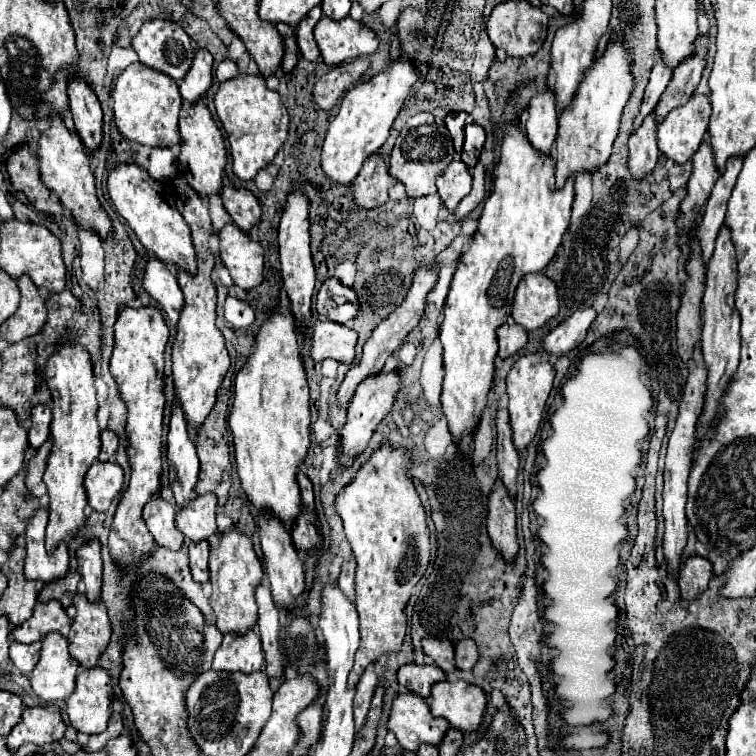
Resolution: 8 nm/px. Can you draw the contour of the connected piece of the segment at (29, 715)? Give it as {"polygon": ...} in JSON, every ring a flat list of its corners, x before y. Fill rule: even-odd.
{"polygon":[[36,706,36,708,24,708,22,720,12,728,8,734,8,750,16,752,22,744,50,744,56,740,62,740,66,732,66,724,62,722,58,706]]}

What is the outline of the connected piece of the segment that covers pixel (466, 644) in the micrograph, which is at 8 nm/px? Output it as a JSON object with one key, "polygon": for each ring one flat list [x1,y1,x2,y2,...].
{"polygon":[[462,640,456,644,456,666,460,670,472,670,478,662,478,646,474,640]]}

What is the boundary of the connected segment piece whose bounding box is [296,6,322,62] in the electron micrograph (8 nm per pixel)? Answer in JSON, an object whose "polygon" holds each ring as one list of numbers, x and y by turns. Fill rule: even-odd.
{"polygon":[[316,6,314,10,310,10,310,14,306,14,306,18,296,28,298,30,298,48,300,48,302,56,310,62,318,60,318,56,320,56,318,44,314,40,314,28,320,18,322,18,322,10,320,10,320,6]]}

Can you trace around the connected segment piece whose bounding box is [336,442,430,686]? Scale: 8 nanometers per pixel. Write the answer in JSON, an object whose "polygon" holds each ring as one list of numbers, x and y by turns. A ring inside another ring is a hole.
{"polygon":[[384,442,360,466,354,480,336,496,336,510,344,520,344,532,358,564,356,608,360,614,362,640,356,652,354,670,350,672,350,686,356,686,370,662,400,648,406,634,404,608,412,596,412,588,428,568,430,532,426,510,410,476,412,464,410,450],[372,604,376,608,372,608]]}

